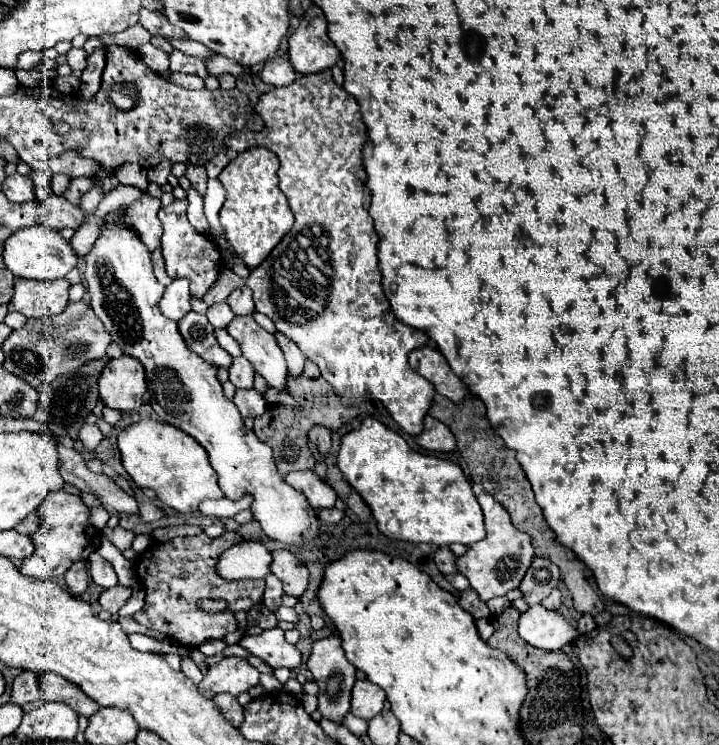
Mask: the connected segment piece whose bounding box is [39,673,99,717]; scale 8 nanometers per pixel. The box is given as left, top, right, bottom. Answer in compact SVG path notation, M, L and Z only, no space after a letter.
M47 673L47 675L39 675L39 681L43 687L45 701L67 703L73 711L77 711L77 715L85 715L85 717L91 717L93 713L99 711L99 703L93 703L93 699L89 699L75 683L69 683L69 679L65 681L59 675Z

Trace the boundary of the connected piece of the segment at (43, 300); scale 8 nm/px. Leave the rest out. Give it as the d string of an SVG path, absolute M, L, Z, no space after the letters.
M15 279L15 293L9 303L13 311L23 313L25 317L45 317L45 315L57 315L67 305L67 291L69 291L67 279L57 281L27 281L27 279Z

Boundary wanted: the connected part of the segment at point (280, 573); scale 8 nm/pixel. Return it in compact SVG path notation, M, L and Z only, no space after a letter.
M285 549L273 551L271 573L283 583L283 591L287 595L293 595L293 597L303 595L309 581L309 571L305 565L301 565L301 561L293 553Z

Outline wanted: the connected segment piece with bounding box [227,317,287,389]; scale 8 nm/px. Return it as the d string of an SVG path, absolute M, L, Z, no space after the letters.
M235 317L227 331L233 339L239 341L243 357L251 361L255 371L265 377L271 387L283 389L287 377L287 363L283 353L277 347L275 337L259 327L253 317Z

